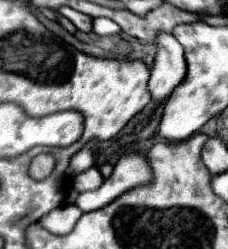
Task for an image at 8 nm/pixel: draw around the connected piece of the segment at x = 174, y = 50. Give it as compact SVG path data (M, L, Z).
M158 35L156 45L158 45L158 53L152 65L148 89L152 101L160 105L186 79L188 65L184 59L182 45L178 45L178 41L172 35Z

